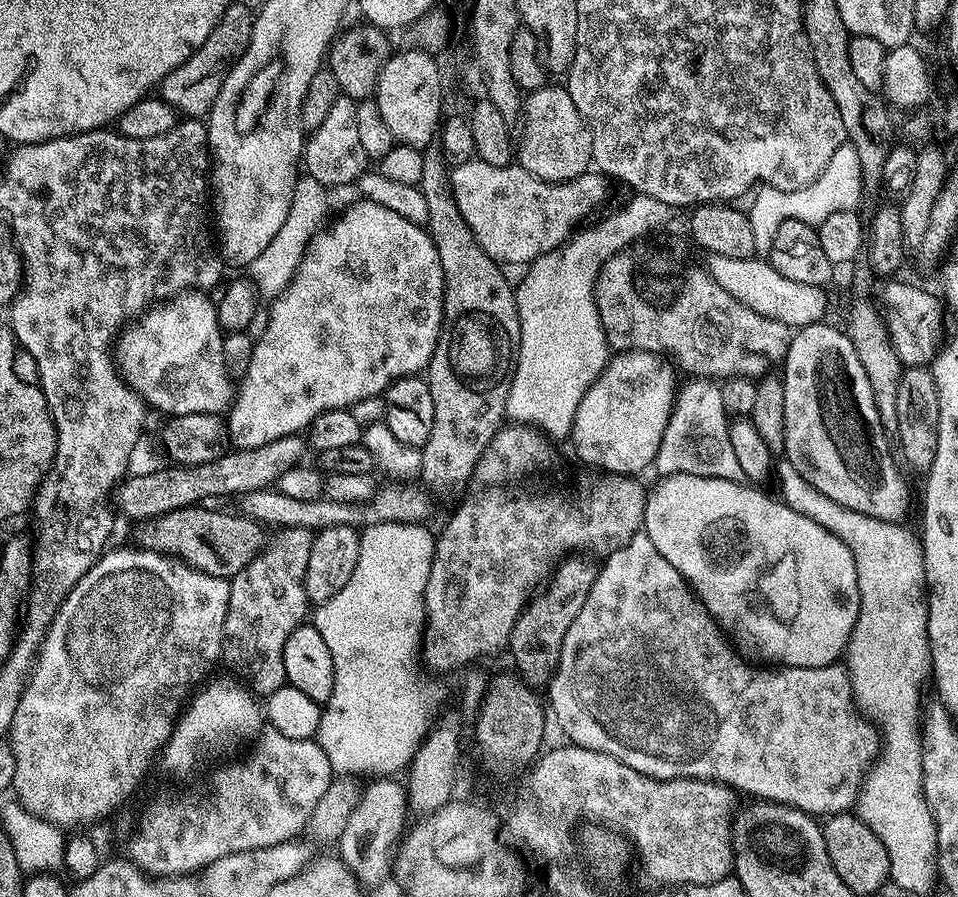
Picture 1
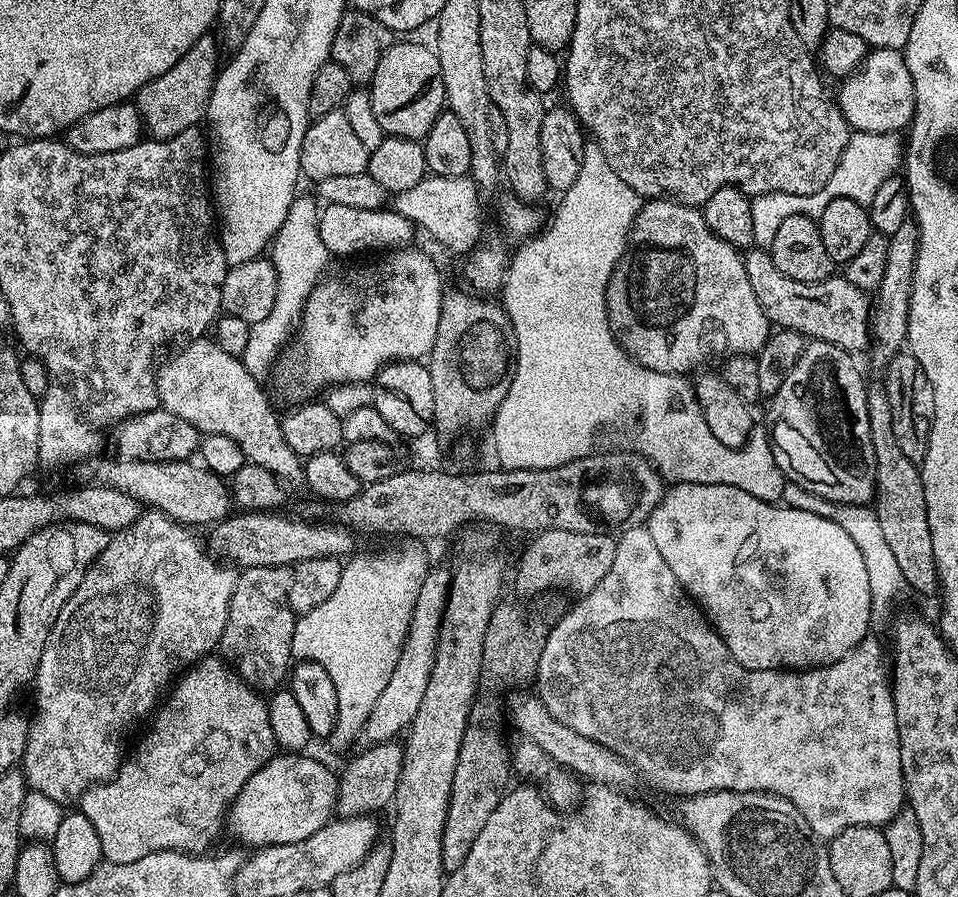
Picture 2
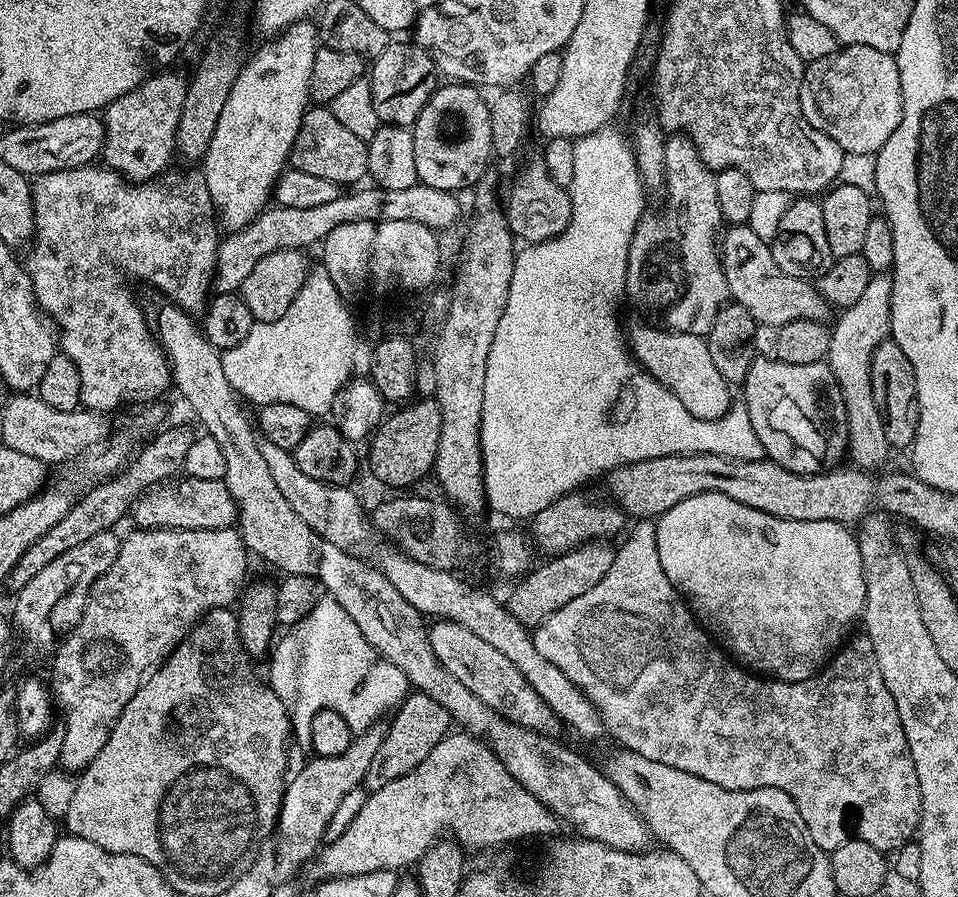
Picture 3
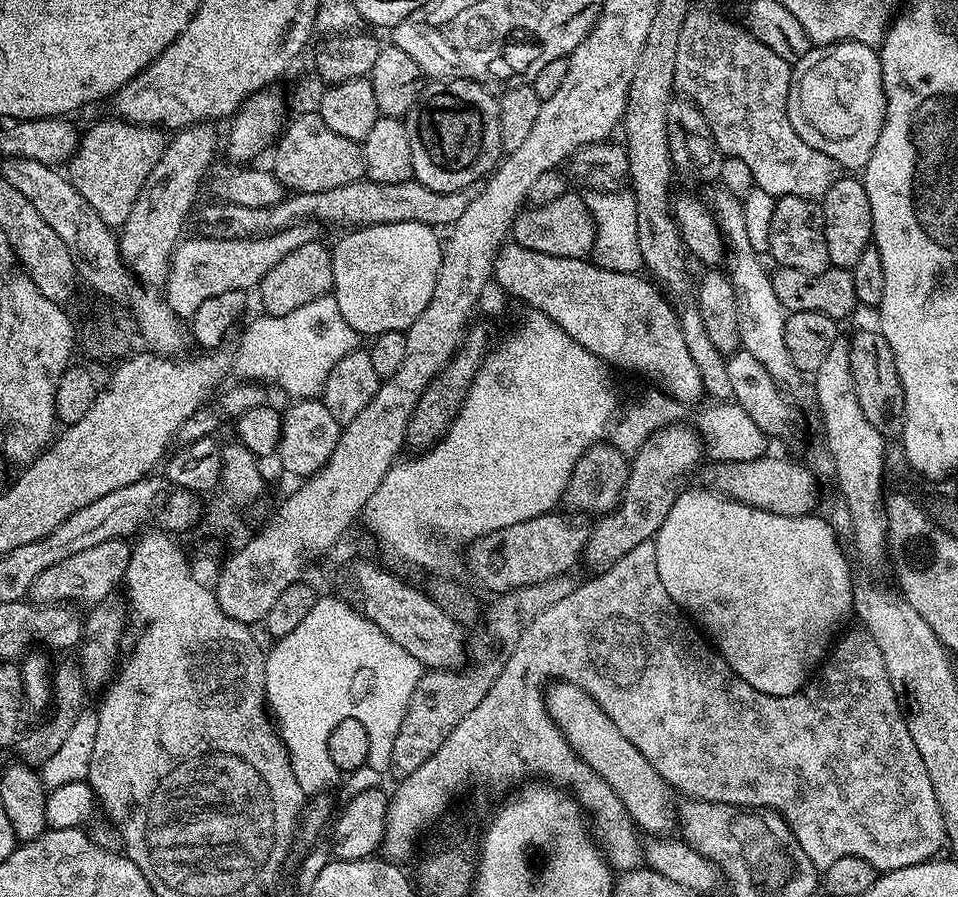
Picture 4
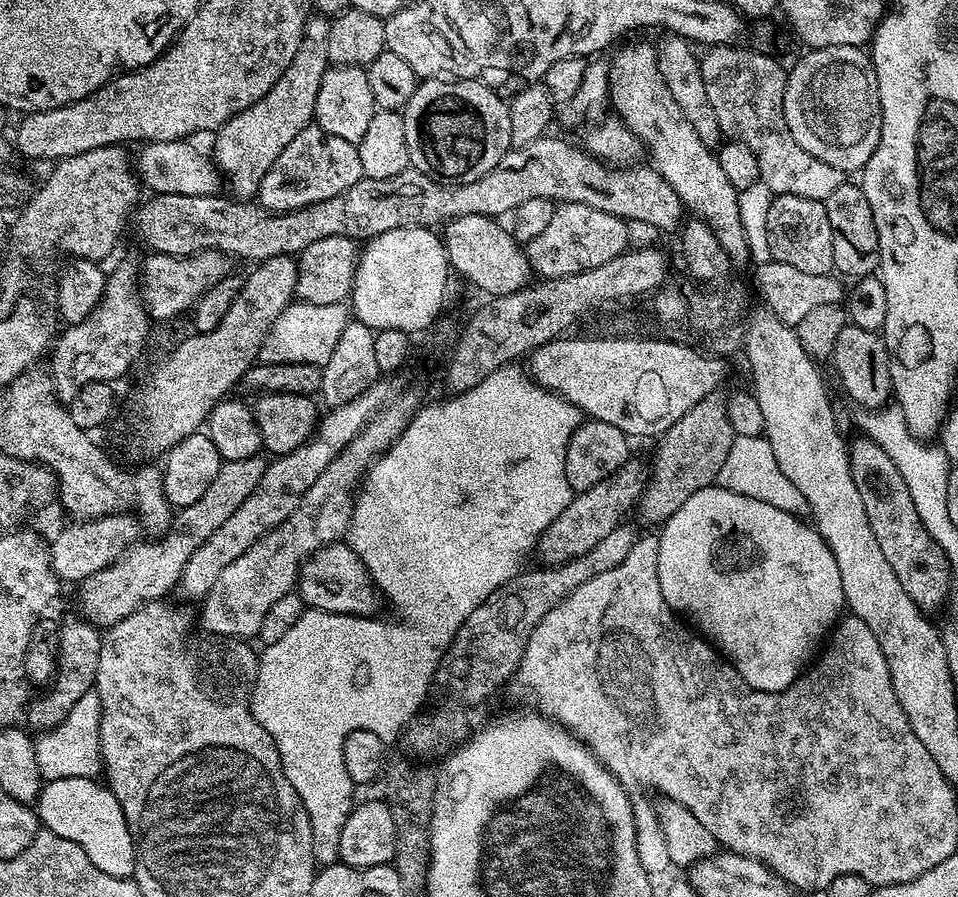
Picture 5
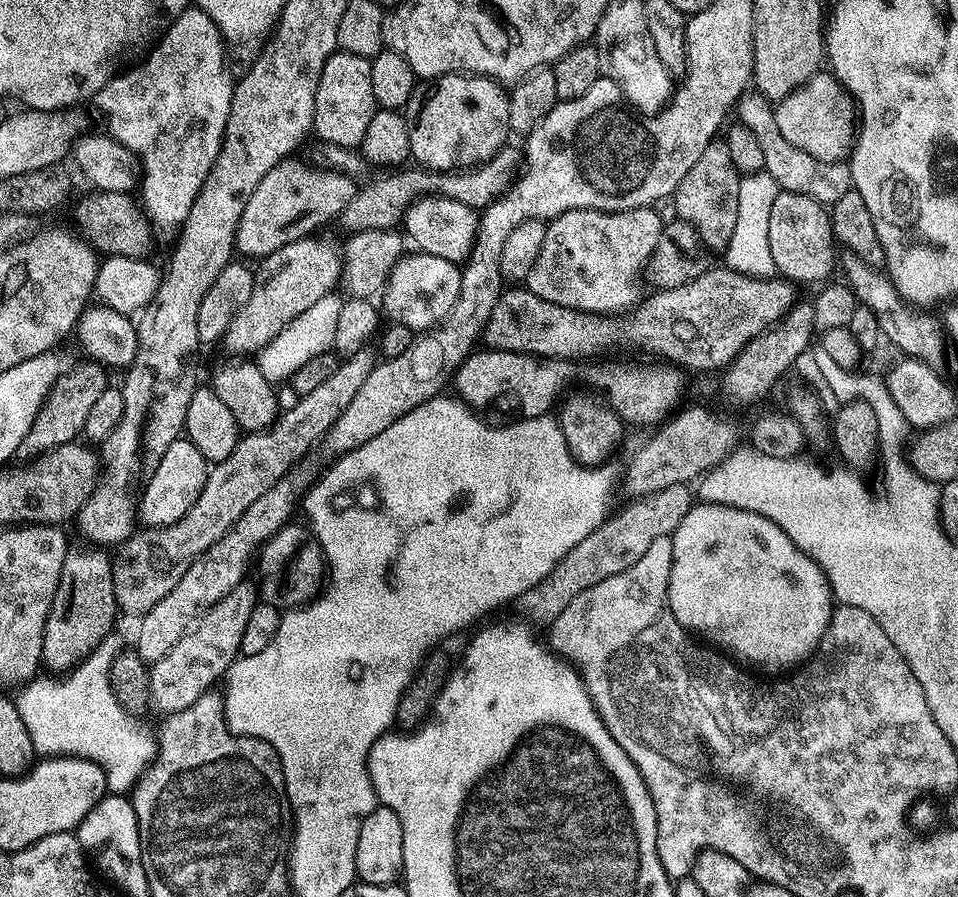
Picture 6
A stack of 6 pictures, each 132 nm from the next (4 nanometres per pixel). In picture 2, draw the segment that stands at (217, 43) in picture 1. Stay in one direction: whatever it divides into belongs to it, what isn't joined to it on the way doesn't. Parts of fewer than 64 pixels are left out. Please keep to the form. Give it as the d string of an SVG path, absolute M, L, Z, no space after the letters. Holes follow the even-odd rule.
M209 34L198 38L166 74L158 74L140 89L134 103L140 110L147 135L154 140L169 140L182 130L195 128L205 119L210 102L210 94L216 85L216 77L222 67L220 52L216 49L215 35Z

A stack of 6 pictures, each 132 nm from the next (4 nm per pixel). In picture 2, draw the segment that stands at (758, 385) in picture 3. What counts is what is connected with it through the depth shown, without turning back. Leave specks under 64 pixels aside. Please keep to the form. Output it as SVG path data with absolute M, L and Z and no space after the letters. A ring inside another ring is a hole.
M821 340L809 341L799 355L798 362L794 369L790 370L782 382L782 386L770 397L772 409L768 416L772 419L770 427L770 439L772 442L772 453L776 456L776 461L780 467L780 473L789 481L802 486L802 490L810 490L815 496L820 496L823 500L833 500L836 504L868 504L876 495L876 467L874 466L874 442L870 442L870 418L868 417L868 393L867 383L864 380L853 360L854 356L842 350L838 346L833 346Z

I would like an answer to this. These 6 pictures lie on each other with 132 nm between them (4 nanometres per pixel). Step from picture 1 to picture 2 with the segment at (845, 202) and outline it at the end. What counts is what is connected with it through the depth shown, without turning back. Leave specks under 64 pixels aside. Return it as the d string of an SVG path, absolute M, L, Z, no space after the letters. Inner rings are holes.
M853 131L848 138L846 150L842 150L842 158L830 174L826 186L809 196L795 196L785 192L767 192L761 196L751 197L754 214L754 245L765 250L771 249L772 239L778 226L788 216L811 216L819 218L822 210L834 202L834 198L850 198L854 202L868 205L874 198L878 186L886 182L886 178L897 175L902 164L902 140L895 132L858 132Z

